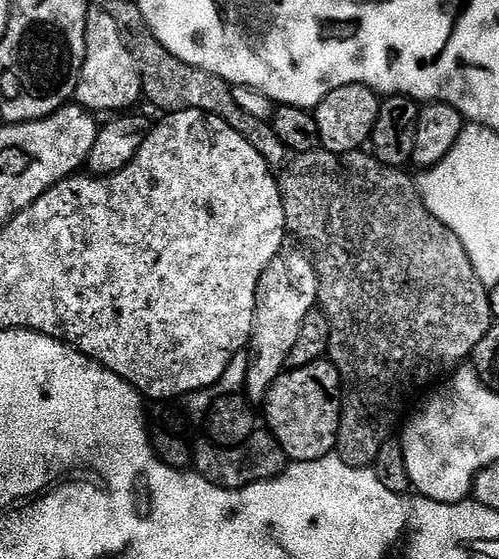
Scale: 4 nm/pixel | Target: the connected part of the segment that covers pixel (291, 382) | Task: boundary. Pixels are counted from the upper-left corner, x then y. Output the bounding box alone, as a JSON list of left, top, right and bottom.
[264,358,344,461]

